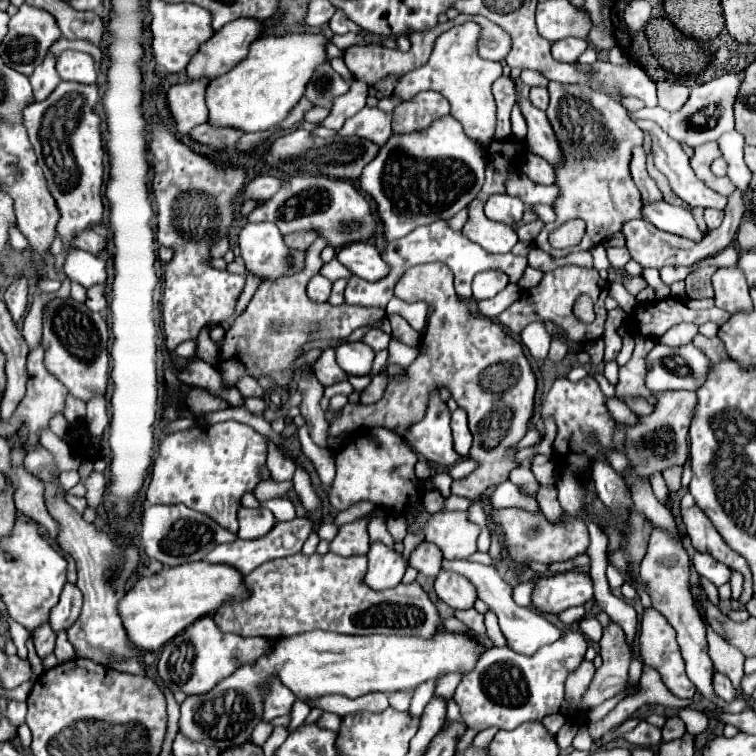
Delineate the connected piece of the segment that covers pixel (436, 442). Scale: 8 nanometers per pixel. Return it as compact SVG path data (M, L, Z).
M438 390L430 392L424 418L410 424L402 438L428 462L438 466L452 466L458 460L458 454L452 448L450 410L446 402L442 402Z

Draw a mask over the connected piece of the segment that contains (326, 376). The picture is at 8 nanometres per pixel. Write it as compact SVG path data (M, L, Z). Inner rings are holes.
M328 348L320 354L320 358L314 364L314 372L318 372L318 380L324 386L348 380L348 374L336 364L336 350L334 348Z

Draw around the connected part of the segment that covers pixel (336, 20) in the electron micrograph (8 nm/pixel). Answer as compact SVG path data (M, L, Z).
M340 10L334 14L334 18L330 20L330 30L334 34L344 34L344 32L354 32L354 34L368 34L364 32L358 24L354 24L352 20L348 20Z

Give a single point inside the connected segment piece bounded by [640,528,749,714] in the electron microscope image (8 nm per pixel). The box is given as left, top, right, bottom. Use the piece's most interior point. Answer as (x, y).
(666, 569)

